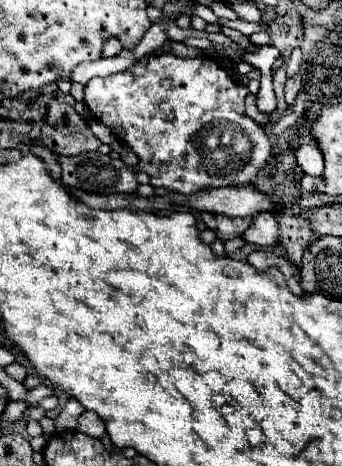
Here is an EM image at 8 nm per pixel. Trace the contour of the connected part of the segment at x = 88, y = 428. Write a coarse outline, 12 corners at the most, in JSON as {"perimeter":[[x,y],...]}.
{"perimeter":[[83,412],[75,430],[91,438],[105,434],[101,418],[93,412]]}

